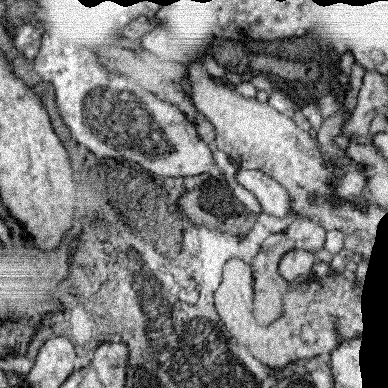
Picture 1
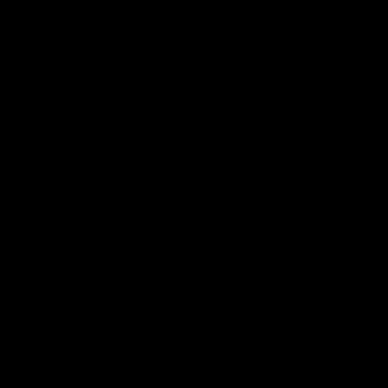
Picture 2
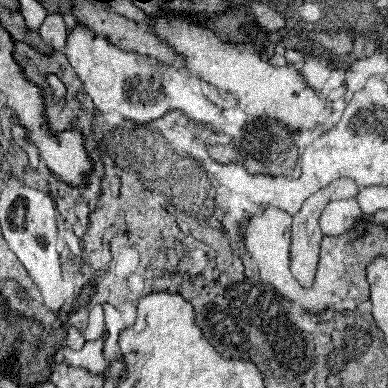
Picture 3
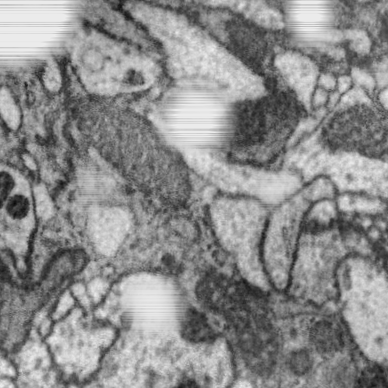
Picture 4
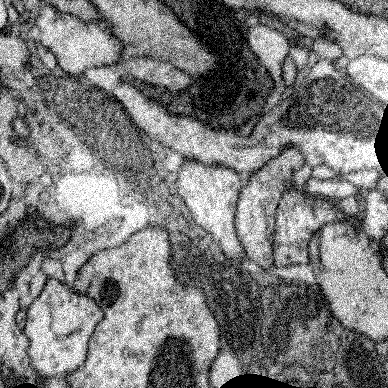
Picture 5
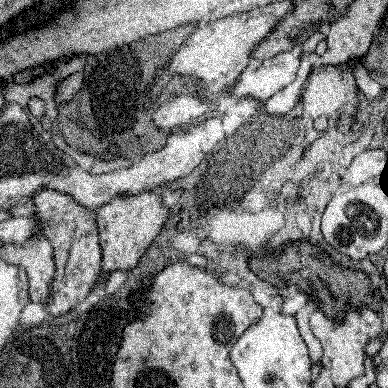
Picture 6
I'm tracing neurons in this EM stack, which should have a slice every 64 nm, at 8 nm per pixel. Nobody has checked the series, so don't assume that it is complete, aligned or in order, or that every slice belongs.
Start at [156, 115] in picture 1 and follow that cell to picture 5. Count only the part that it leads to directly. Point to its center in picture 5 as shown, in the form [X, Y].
[77, 45]

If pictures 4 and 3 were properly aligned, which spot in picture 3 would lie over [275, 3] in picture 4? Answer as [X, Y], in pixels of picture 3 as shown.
[280, 3]

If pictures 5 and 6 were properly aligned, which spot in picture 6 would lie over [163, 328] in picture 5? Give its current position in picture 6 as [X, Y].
[171, 371]

